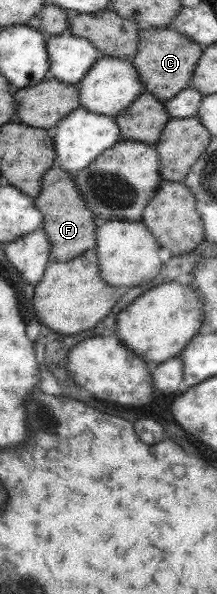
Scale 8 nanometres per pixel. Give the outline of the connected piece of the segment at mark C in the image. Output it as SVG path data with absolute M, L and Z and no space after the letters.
M141 26L137 33L136 52L130 63L136 71L142 93L151 94L159 102L165 102L190 86L191 76L200 55L201 48L198 44L171 27Z

